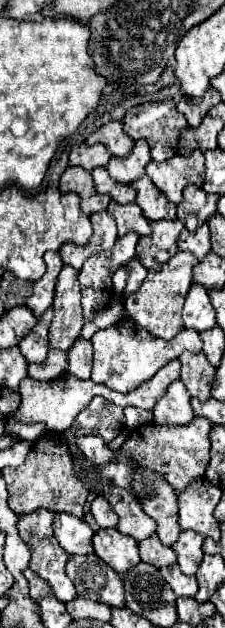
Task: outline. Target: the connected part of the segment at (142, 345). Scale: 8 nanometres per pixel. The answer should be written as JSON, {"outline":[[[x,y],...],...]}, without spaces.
{"outline":[[[122,319],[116,325],[96,331],[92,337],[92,347],[94,347],[94,365],[92,365],[92,381],[108,385],[114,391],[128,393],[136,387],[140,387],[144,381],[148,381],[160,367],[166,363],[178,359],[182,351],[192,351],[200,353],[202,343],[200,335],[192,329],[182,329],[174,339],[158,339],[144,331],[138,323],[132,323],[132,319]]]}

